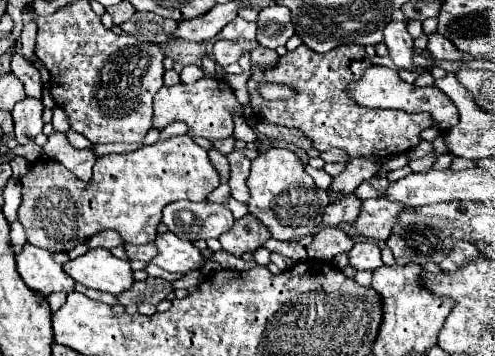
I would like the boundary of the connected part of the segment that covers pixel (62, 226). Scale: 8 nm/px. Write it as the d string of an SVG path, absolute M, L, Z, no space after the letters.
M173 136L167 140L157 140L151 146L137 148L125 154L107 154L99 156L93 166L93 178L89 182L81 182L71 170L61 166L55 160L35 162L27 176L21 178L23 184L23 204L17 212L21 224L27 232L27 242L39 248L69 252L77 238L85 240L93 234L113 228L117 230L125 242L129 244L147 244L157 236L157 224L161 222L161 210L175 200L191 200L201 202L207 200L209 192L213 192L221 182L219 172L213 168L207 150L197 146L189 136Z

